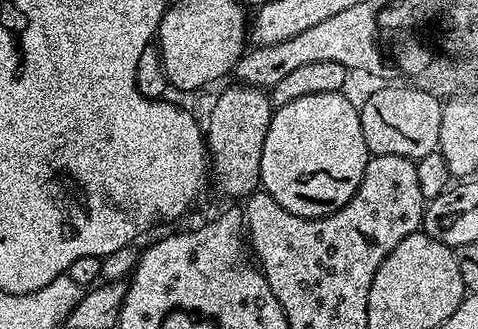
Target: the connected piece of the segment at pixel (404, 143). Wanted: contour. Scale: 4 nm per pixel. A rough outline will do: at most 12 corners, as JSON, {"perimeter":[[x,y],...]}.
{"perimeter":[[384,83],[359,106],[372,155],[437,152],[442,101]]}

